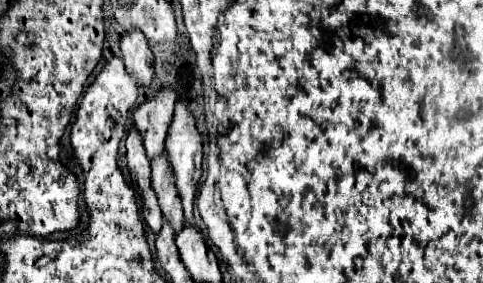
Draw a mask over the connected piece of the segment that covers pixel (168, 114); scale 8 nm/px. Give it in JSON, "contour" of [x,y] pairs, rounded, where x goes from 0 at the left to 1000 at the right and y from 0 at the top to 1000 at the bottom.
{"contour":[[[337,314],[325,343],[292,364],[275,392],[280,456],[296,491],[296,519],[308,562],[321,562],[342,527],[342,491],[350,477],[350,442],[358,420],[366,336],[354,314]]]}

